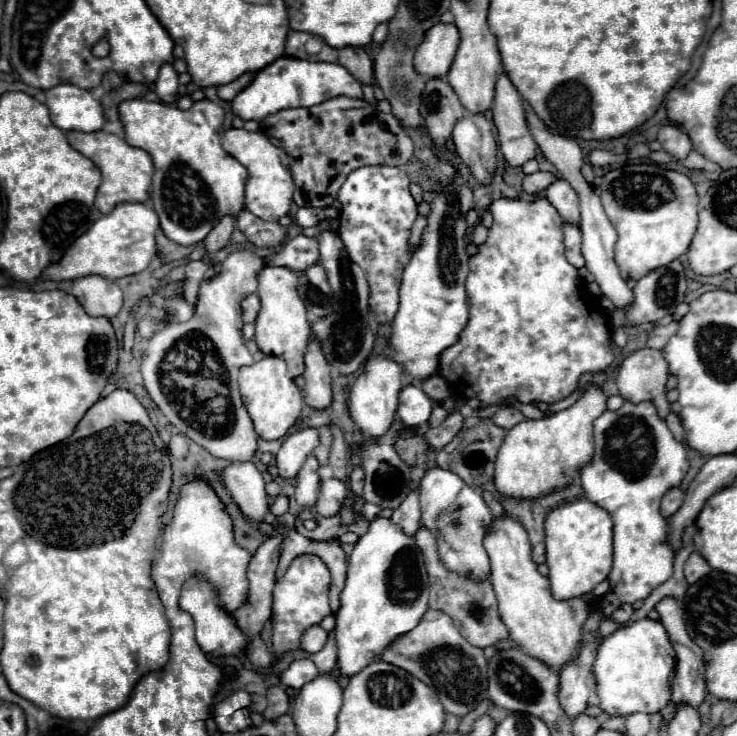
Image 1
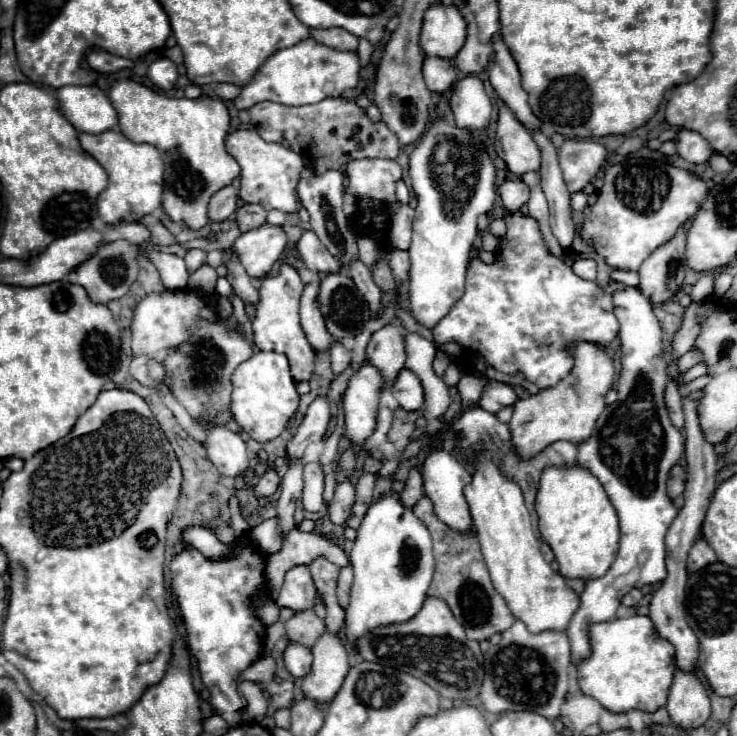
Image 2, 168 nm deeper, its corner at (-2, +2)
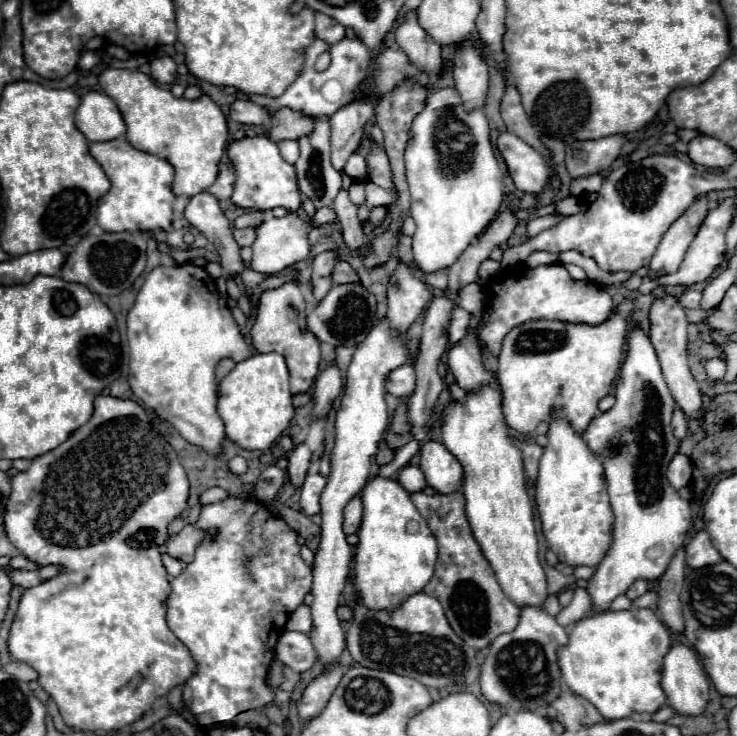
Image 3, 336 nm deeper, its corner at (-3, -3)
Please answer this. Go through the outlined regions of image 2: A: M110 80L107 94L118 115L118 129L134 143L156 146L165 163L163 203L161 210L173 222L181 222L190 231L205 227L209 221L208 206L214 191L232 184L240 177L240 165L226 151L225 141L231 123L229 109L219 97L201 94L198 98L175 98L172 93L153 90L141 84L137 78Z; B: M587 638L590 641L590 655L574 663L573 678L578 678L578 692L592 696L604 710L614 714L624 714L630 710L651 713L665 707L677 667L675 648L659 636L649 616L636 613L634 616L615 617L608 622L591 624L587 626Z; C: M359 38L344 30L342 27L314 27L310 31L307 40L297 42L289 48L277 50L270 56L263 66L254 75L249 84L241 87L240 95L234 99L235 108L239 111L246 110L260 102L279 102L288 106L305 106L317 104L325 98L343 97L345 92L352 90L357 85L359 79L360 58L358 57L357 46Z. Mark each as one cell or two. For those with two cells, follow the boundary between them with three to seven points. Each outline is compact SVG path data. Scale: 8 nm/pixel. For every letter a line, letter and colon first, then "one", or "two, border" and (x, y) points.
A: one
B: one
C: two, border (310, 37), (336, 49), (355, 51)

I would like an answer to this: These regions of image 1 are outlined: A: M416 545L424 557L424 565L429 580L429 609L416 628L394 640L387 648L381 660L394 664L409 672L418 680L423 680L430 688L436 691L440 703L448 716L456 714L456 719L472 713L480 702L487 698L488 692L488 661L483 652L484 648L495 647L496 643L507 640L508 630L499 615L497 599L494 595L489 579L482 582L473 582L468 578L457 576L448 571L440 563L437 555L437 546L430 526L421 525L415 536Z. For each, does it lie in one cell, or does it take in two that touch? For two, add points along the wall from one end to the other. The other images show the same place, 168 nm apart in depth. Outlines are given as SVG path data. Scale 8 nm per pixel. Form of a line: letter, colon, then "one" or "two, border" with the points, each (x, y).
A: two, border (429, 609), (442, 611), (446, 614), (470, 643), (482, 649)

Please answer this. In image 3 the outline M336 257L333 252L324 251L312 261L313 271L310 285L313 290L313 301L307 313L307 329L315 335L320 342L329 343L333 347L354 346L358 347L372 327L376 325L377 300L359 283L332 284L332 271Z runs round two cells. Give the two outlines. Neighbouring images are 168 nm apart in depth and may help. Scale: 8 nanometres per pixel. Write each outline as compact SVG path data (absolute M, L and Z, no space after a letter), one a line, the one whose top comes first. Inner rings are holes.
M330 251L320 253L312 261L313 274L309 283L313 290L313 306L320 303L332 288L332 271L335 261L336 257Z
M345 283L335 285L316 306L311 307L307 313L307 329L315 335L320 342L329 343L333 347L354 346L358 347L372 327L376 325L377 300L359 283Z

